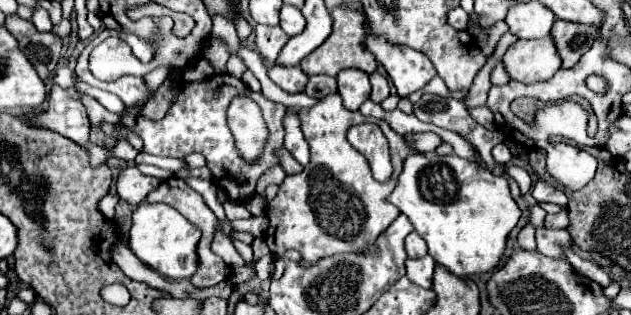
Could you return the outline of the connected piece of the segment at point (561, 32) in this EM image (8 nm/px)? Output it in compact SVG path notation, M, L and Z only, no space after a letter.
M557 18L551 36L563 60L561 68L571 68L589 50L589 46L593 46L599 36L599 28L595 24L577 24Z

